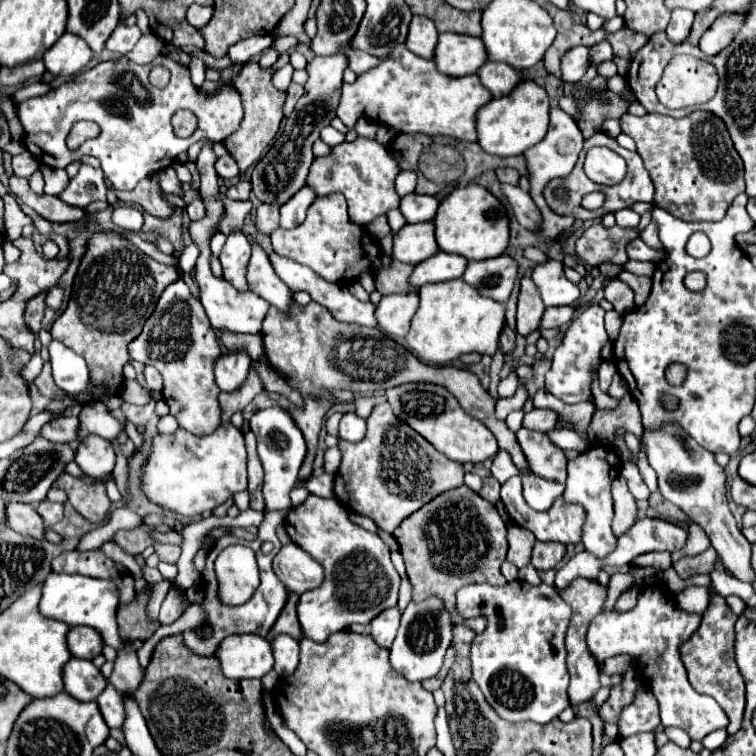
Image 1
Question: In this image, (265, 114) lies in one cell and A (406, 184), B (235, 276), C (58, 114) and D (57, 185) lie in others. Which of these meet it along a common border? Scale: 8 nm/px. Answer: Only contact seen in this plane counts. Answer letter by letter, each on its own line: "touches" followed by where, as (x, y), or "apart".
A: apart
B: apart
C: touches (243, 112)
D: apart

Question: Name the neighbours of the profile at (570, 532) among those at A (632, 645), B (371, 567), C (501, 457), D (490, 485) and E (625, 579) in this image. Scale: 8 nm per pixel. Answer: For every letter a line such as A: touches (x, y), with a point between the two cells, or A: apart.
A: apart
B: apart
C: touches (509, 478)
D: touches (499, 492)
E: apart

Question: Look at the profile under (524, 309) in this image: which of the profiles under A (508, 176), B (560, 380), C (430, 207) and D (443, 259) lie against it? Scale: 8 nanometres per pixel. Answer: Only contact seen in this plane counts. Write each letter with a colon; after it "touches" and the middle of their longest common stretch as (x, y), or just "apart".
A: apart
B: apart
C: apart
D: apart

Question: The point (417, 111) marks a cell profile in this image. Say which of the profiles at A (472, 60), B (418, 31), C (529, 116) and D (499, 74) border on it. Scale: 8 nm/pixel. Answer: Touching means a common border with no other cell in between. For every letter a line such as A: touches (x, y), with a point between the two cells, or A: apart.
A: touches (447, 74)
B: touches (416, 54)
C: touches (474, 118)
D: touches (484, 86)

